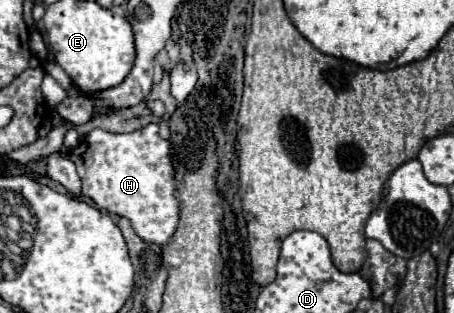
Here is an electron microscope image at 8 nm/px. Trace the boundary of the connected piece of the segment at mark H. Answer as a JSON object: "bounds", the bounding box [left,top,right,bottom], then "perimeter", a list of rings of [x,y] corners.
{"bounds":[59,122,179,246],"perimeter":[[[157,122],[131,134],[111,134],[97,128],[79,146],[61,148],[59,154],[77,166],[83,196],[91,198],[101,212],[127,218],[143,242],[161,246],[175,234],[179,224],[175,168],[171,162],[171,144],[159,136]]]}

